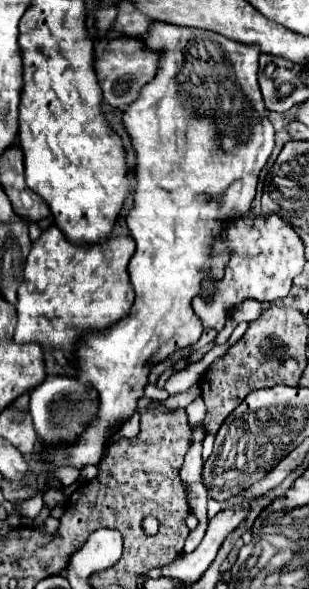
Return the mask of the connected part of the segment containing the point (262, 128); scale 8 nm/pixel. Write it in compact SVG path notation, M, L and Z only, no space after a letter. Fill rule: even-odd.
M154 21L152 29L144 37L150 49L164 49L164 59L160 61L156 77L142 87L140 97L128 105L124 111L124 125L128 135L132 137L132 145L136 149L136 193L134 193L134 209L126 215L126 223L130 227L130 235L136 241L136 253L130 259L128 271L136 291L136 301L128 317L112 325L104 333L88 333L80 339L80 349L74 357L78 365L76 377L80 381L88 381L98 389L100 397L100 413L86 427L78 445L70 449L48 449L46 459L56 465L74 465L86 467L96 465L104 457L104 441L108 439L108 429L116 421L126 421L136 409L138 399L148 383L148 359L156 363L164 361L172 351L188 347L196 343L202 335L202 323L194 315L190 303L196 295L200 295L200 279L210 271L214 277L224 273L226 255L212 255L212 241L220 233L220 223L250 211L252 199L256 195L256 183L262 167L266 165L272 149L274 149L274 127L268 121L266 107L262 103L262 93L258 84L259 47L248 47L236 41L228 41L222 35L210 31L198 31L188 27L176 27L168 23ZM198 41L214 41L224 49L224 57L230 61L234 69L234 83L224 85L220 79L214 85L214 69L210 57L206 63L198 63ZM232 87L240 87L244 99L230 99L236 95Z

